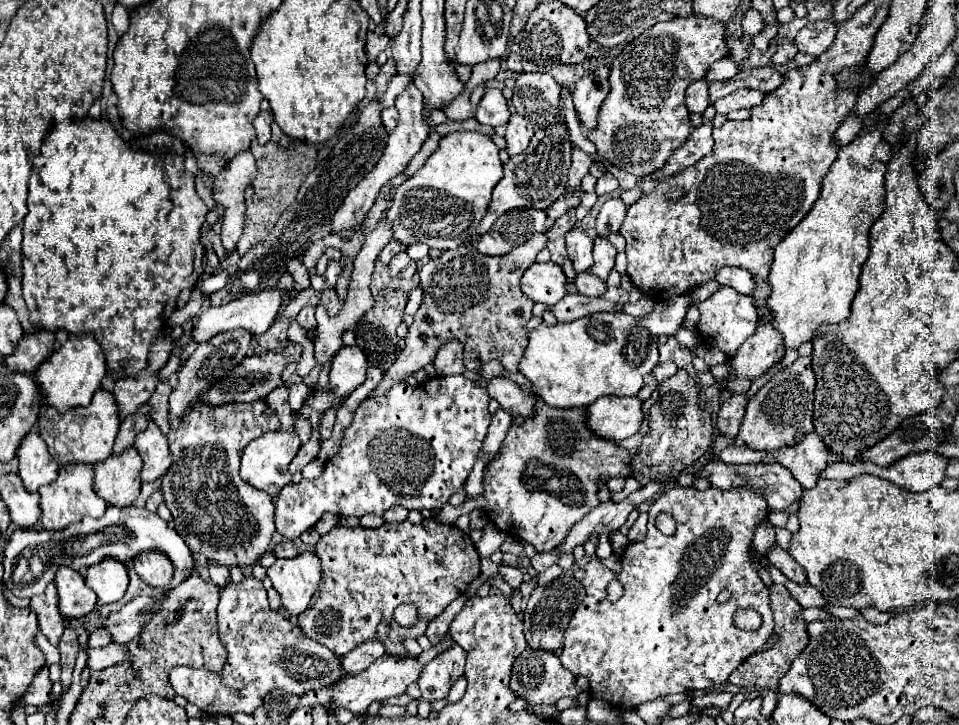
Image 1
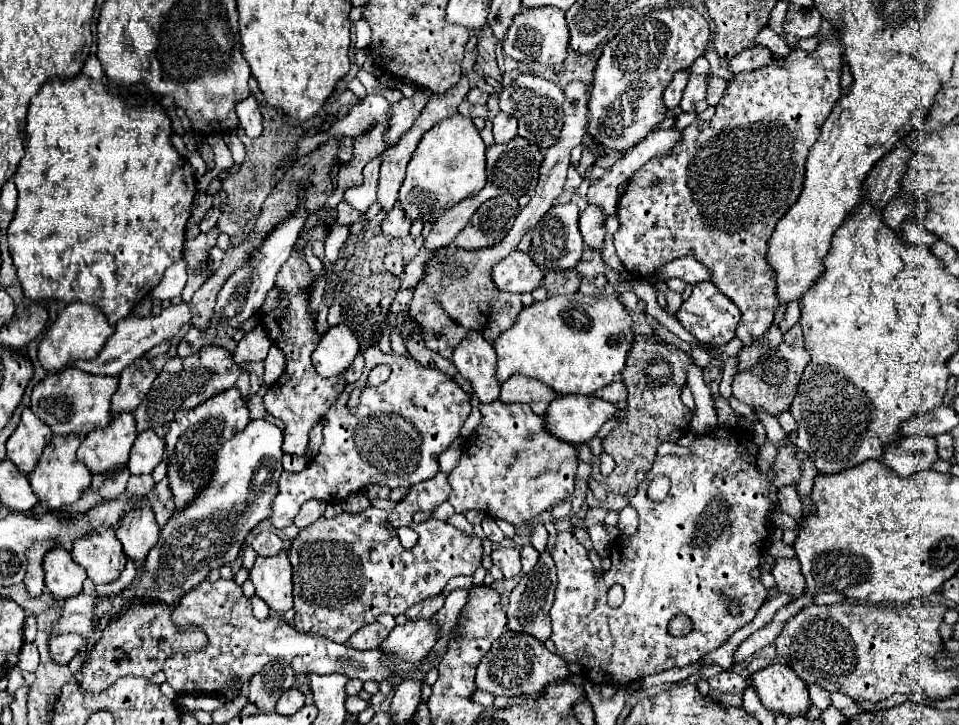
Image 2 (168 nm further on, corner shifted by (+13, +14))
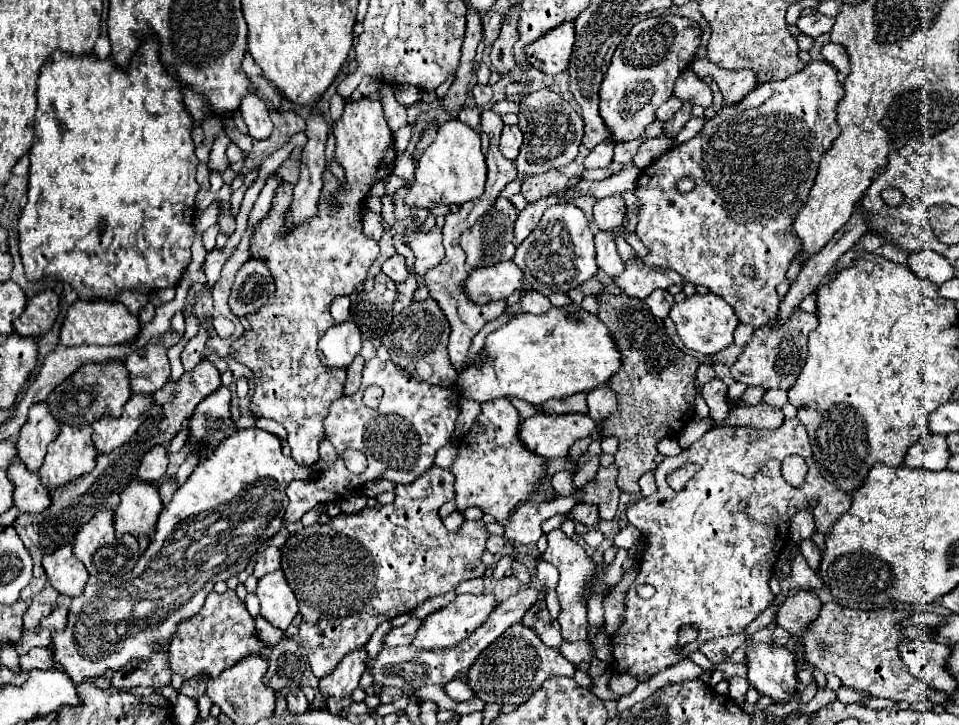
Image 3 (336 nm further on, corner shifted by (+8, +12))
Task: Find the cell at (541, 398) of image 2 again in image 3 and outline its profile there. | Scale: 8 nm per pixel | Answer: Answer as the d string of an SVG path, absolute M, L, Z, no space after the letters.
M576 394L570 398L560 400L549 400L544 403L546 414L586 414L588 406L586 406L586 394Z

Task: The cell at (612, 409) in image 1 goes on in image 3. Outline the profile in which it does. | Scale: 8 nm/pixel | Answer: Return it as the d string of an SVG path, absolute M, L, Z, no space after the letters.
M538 414L520 422L518 438L522 446L546 460L568 456L568 448L594 430L594 420L586 416Z

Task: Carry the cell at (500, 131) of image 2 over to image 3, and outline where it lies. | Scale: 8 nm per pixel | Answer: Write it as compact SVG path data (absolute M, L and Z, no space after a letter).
M504 126L502 136L500 136L500 152L508 160L516 160L518 150L522 146L522 132L518 126Z

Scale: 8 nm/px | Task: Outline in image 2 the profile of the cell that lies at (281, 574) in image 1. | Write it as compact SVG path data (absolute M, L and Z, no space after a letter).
M281 550L277 556L271 558L257 556L255 566L251 568L251 582L255 586L255 594L261 596L275 612L285 612L293 608L291 574L293 568L287 550Z

